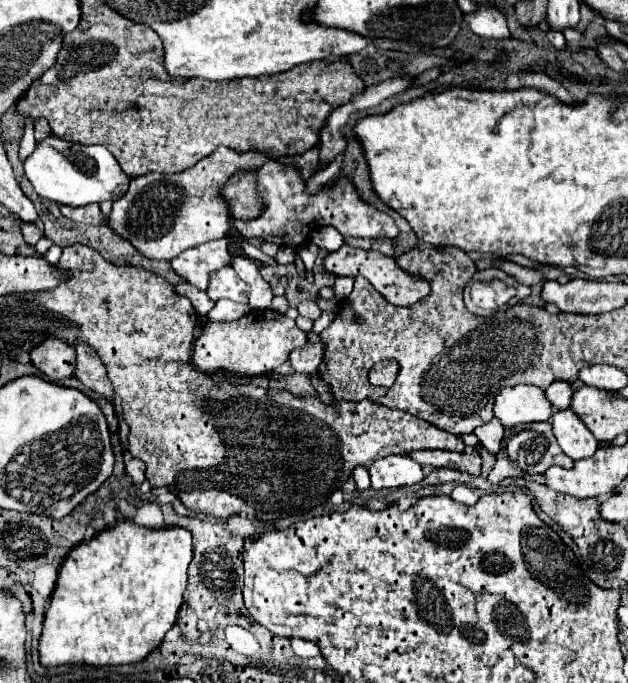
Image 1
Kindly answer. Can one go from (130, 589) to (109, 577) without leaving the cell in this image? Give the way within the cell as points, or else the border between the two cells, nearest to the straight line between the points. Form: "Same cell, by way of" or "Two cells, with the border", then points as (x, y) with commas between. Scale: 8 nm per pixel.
Same cell, by way of (121, 597)

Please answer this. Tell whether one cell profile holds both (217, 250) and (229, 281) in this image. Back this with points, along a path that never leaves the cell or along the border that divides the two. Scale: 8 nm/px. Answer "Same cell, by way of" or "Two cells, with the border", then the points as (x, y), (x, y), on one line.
Two cells, with the border (207, 291), (210, 275), (212, 273), (215, 273), (217, 270), (220, 270), (223, 266), (226, 266), (230, 263)

